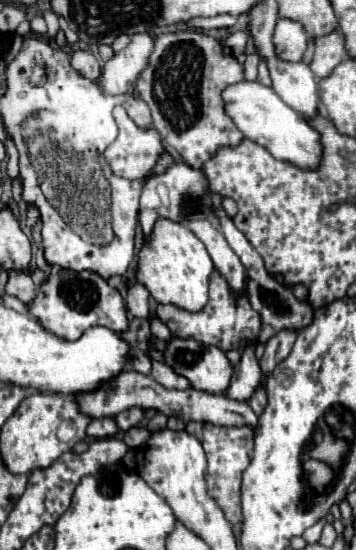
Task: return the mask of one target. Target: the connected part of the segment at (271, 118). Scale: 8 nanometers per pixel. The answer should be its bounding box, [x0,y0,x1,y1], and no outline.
[224,59,322,171]

